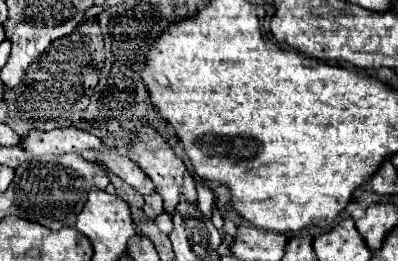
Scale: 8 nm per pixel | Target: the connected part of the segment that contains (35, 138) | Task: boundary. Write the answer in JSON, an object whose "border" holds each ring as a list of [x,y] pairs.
{"border":[[[75,127],[53,129],[53,131],[29,131],[25,139],[21,139],[23,149],[29,155],[61,155],[61,153],[83,153],[91,149],[101,151],[101,139],[85,133]]]}

